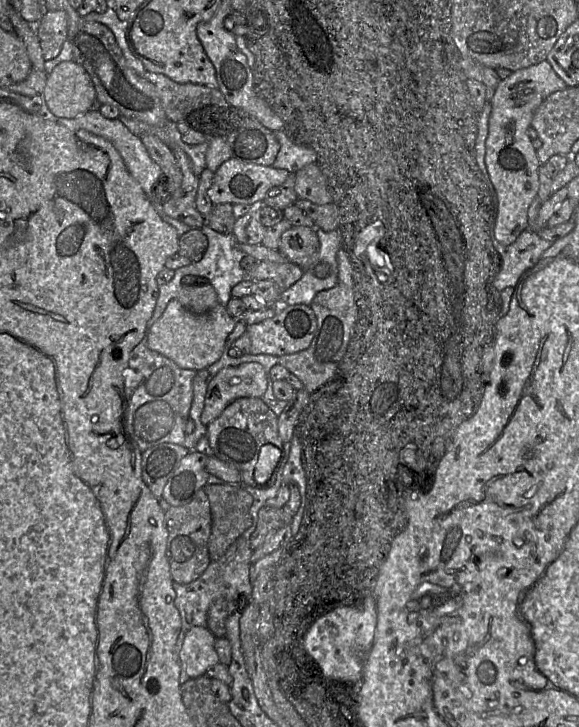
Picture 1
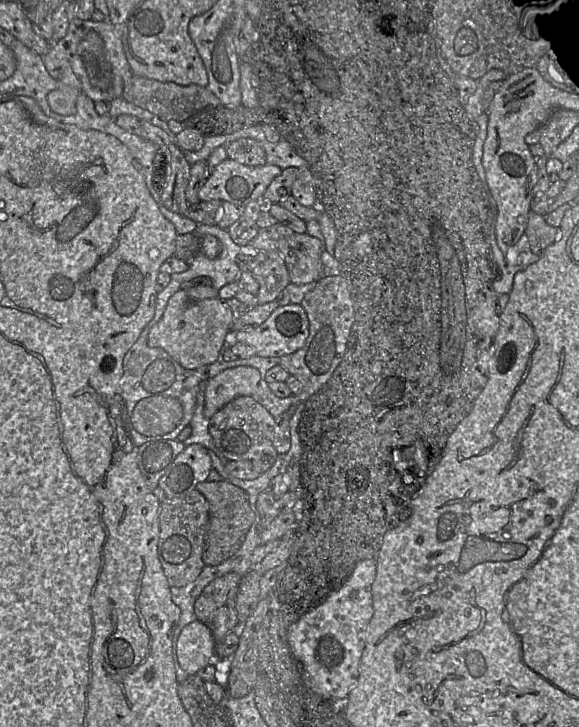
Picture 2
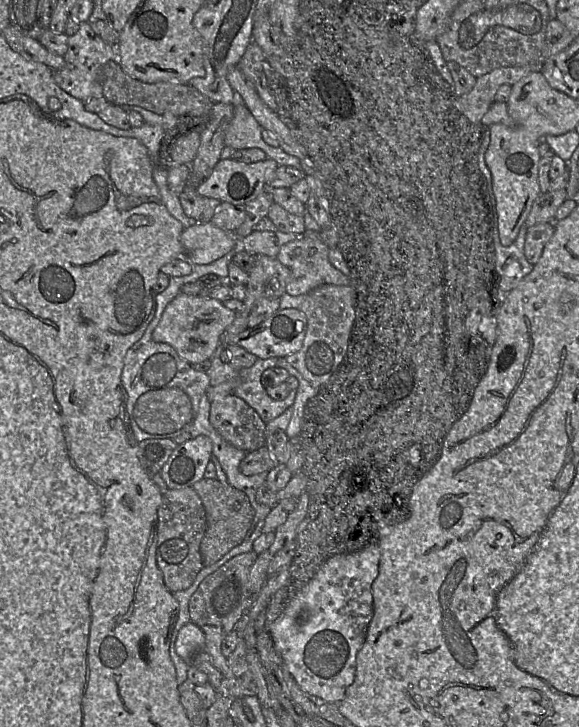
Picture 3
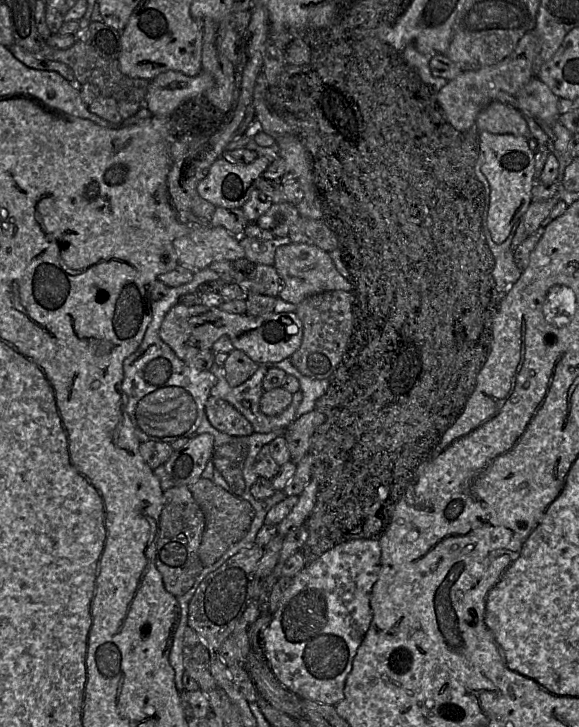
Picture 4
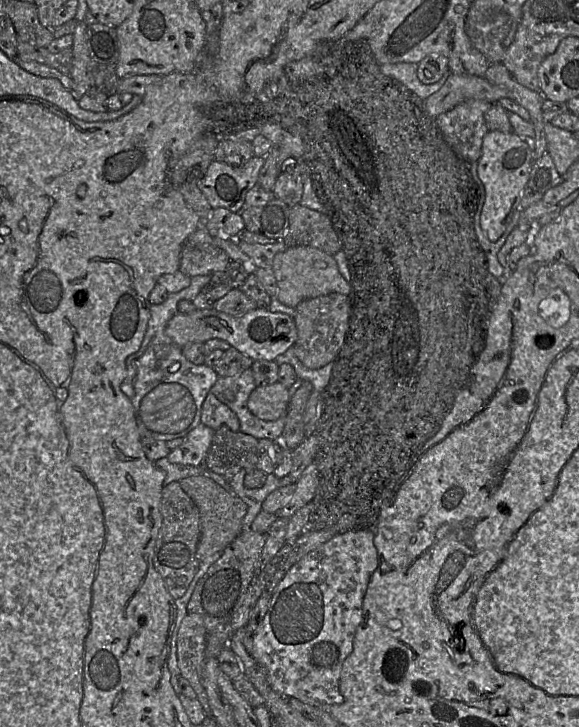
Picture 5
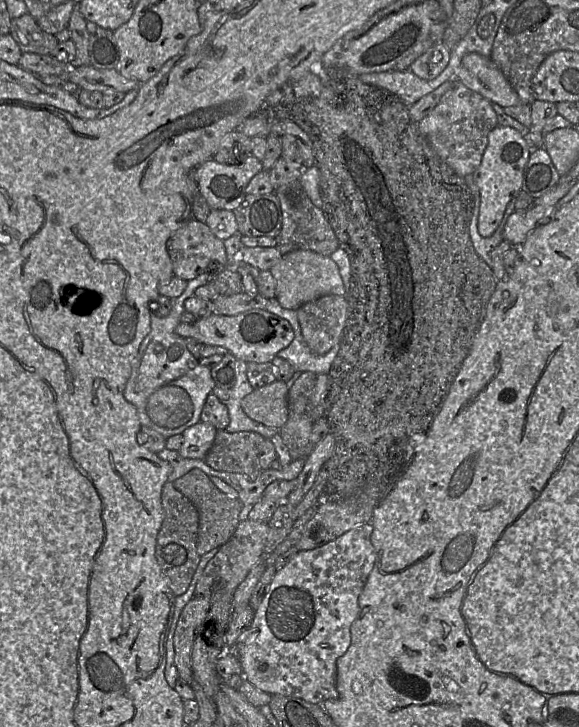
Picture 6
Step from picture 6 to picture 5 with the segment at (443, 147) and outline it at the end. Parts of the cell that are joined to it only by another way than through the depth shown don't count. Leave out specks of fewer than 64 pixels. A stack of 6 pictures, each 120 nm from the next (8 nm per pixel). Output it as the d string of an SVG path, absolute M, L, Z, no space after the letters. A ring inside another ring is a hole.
M468 100L435 118L435 122L449 147L464 162L477 162L482 153L484 136L488 133L485 113L493 105L484 100Z

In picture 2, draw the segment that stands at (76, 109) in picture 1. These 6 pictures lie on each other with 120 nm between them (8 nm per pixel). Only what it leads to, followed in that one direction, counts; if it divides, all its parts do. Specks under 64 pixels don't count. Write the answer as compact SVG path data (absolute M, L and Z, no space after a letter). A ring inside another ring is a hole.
M65 69L60 80L63 86L47 95L50 109L59 115L72 115L76 112L76 102L82 93L82 84L71 69Z

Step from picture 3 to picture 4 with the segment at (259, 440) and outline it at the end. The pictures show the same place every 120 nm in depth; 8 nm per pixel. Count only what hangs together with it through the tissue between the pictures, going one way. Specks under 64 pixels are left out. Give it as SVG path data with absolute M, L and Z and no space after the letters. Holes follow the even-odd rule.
M219 397L208 398L205 415L215 429L228 435L244 437L254 433L252 424L235 407Z

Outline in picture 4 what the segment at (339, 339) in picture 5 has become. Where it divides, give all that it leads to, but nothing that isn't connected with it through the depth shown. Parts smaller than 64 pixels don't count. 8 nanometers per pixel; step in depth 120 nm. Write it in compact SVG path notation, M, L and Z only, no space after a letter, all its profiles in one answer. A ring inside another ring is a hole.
M328 291L311 295L297 305L295 313L303 326L299 349L290 360L303 375L313 379L327 379L335 372L349 347L353 330L354 297L350 291Z

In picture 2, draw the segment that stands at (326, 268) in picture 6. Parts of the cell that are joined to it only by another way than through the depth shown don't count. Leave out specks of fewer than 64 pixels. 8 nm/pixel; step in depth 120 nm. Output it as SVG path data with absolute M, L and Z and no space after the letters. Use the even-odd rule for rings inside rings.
M293 233L284 237L277 251L283 257L289 272L290 282L304 285L318 282L323 276L321 260L325 244L307 233Z

